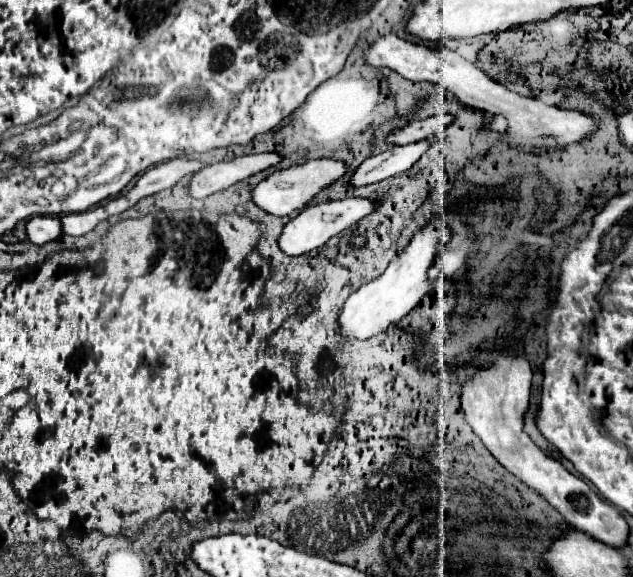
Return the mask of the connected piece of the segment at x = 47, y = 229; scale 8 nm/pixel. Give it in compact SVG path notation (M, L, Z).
M43 216L43 218L31 218L25 224L25 232L31 244L45 244L51 240L57 240L59 234L59 218L57 216Z

